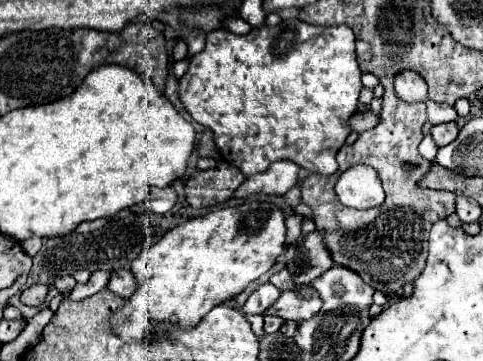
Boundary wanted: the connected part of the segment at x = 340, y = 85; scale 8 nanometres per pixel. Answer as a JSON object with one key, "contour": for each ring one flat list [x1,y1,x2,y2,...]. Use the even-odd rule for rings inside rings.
{"contour":[[286,18,270,28,254,28,246,36,236,36,228,30,210,32,204,50,190,58,190,66,178,82,178,96,192,120,212,128,218,152,240,168,244,176,264,172,276,160,290,160,312,174,330,176,338,170,336,152,352,132,348,120,358,110,360,76,354,32,346,24,324,28]]}

